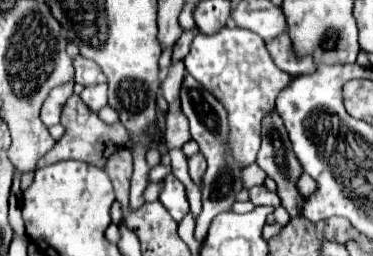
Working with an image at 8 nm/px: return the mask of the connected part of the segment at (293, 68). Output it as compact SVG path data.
M287 33L275 37L273 41L267 43L267 49L279 69L289 73L291 77L303 75L303 73L313 73L317 69L317 63L313 57L299 57L293 49L293 43Z

